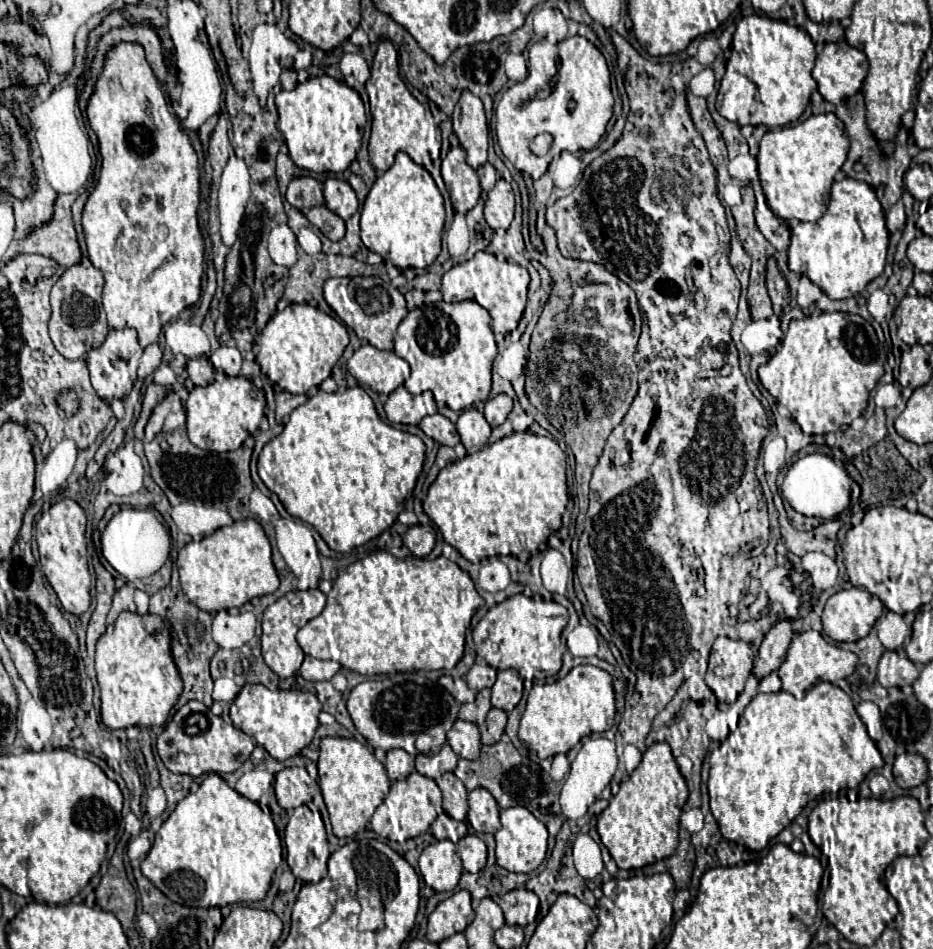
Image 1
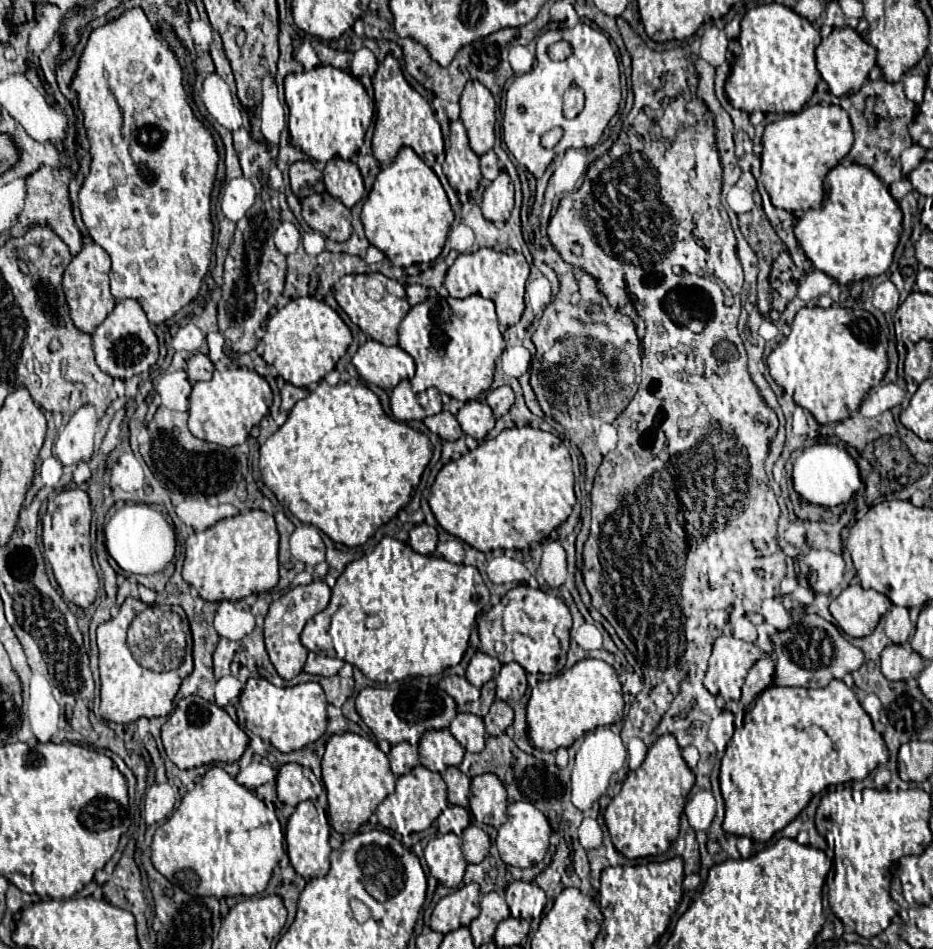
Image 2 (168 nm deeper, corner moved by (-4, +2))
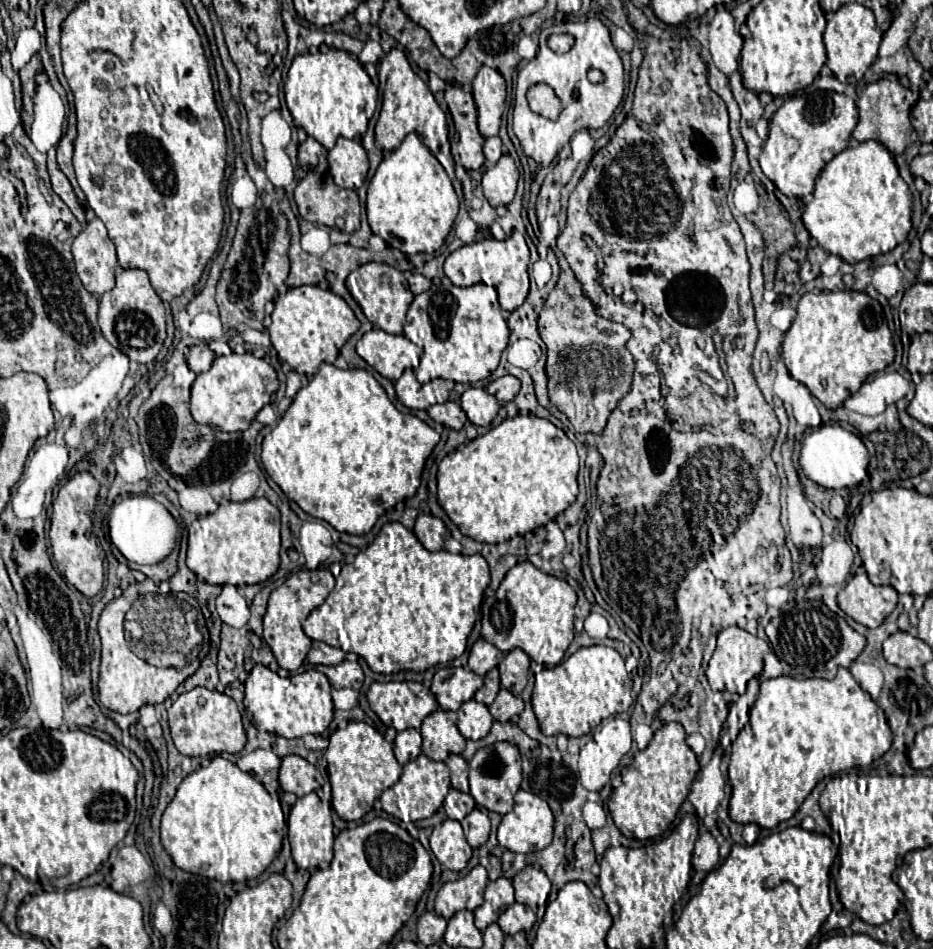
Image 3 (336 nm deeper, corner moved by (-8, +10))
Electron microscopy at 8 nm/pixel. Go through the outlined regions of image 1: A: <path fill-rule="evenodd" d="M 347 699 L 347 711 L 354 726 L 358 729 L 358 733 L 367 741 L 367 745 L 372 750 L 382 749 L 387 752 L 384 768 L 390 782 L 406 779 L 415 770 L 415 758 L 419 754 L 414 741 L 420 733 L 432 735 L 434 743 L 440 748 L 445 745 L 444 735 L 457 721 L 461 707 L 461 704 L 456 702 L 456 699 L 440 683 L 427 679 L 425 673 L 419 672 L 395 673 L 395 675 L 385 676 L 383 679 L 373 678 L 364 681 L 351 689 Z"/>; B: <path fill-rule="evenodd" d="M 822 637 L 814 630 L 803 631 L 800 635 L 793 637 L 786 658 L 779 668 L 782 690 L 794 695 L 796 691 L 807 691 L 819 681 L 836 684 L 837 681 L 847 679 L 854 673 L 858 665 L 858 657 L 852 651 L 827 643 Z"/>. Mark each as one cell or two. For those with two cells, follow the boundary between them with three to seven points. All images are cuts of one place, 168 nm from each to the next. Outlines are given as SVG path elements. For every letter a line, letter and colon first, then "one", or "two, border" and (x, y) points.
A: two, border (387, 752), (392, 748), (403, 748), (415, 757)
B: one

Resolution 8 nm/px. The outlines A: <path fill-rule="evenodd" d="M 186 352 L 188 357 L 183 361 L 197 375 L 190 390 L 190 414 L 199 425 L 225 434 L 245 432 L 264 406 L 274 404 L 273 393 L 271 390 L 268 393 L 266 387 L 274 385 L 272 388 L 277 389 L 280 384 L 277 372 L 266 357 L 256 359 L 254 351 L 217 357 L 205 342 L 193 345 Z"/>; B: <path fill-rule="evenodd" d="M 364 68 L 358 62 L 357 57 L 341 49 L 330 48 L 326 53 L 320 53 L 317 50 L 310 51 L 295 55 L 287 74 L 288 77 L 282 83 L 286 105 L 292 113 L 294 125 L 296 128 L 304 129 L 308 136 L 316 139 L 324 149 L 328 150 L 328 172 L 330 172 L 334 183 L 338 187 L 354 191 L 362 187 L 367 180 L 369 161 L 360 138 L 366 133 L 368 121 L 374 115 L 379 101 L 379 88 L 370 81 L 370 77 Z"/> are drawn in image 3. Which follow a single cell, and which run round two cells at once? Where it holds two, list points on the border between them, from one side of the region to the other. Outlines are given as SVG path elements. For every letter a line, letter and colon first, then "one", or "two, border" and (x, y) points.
A: two, border (216, 356), (209, 368), (197, 375)
B: two, border (359, 139), (340, 136), (328, 150)

